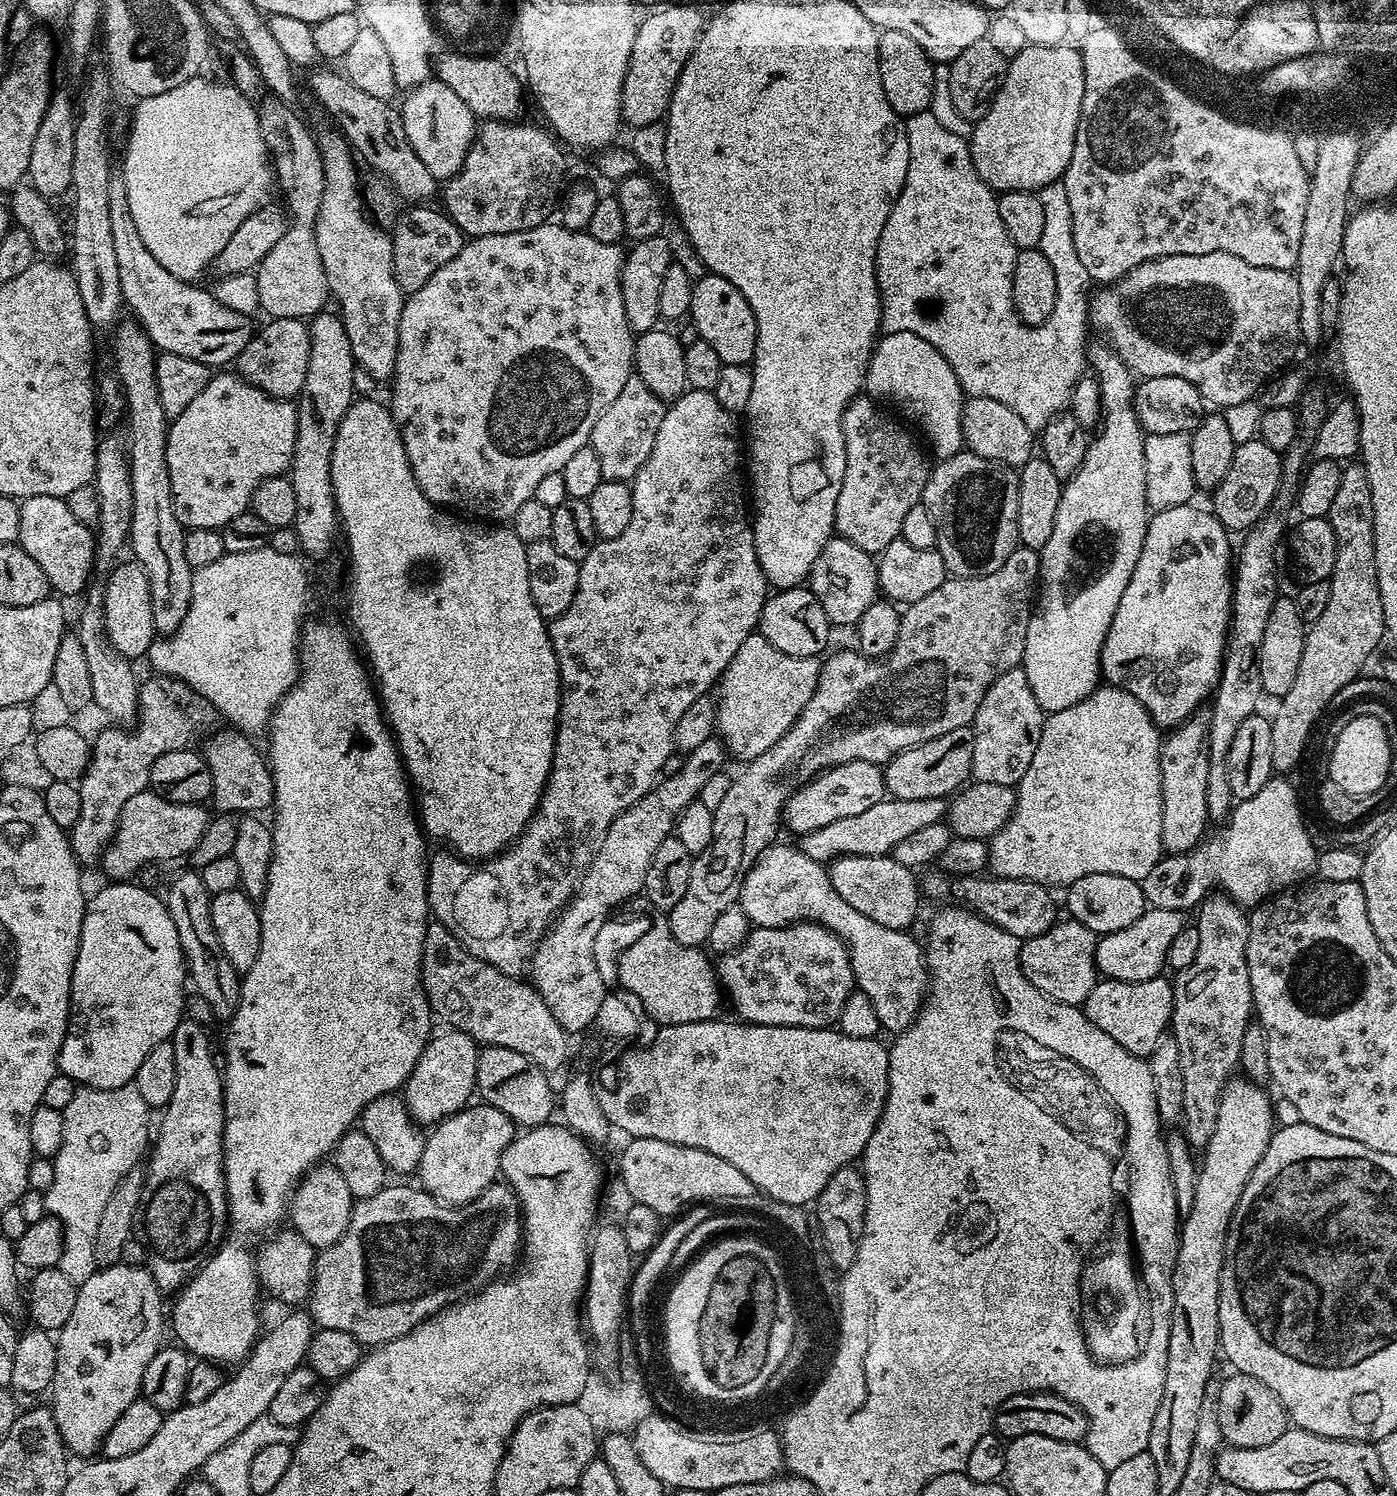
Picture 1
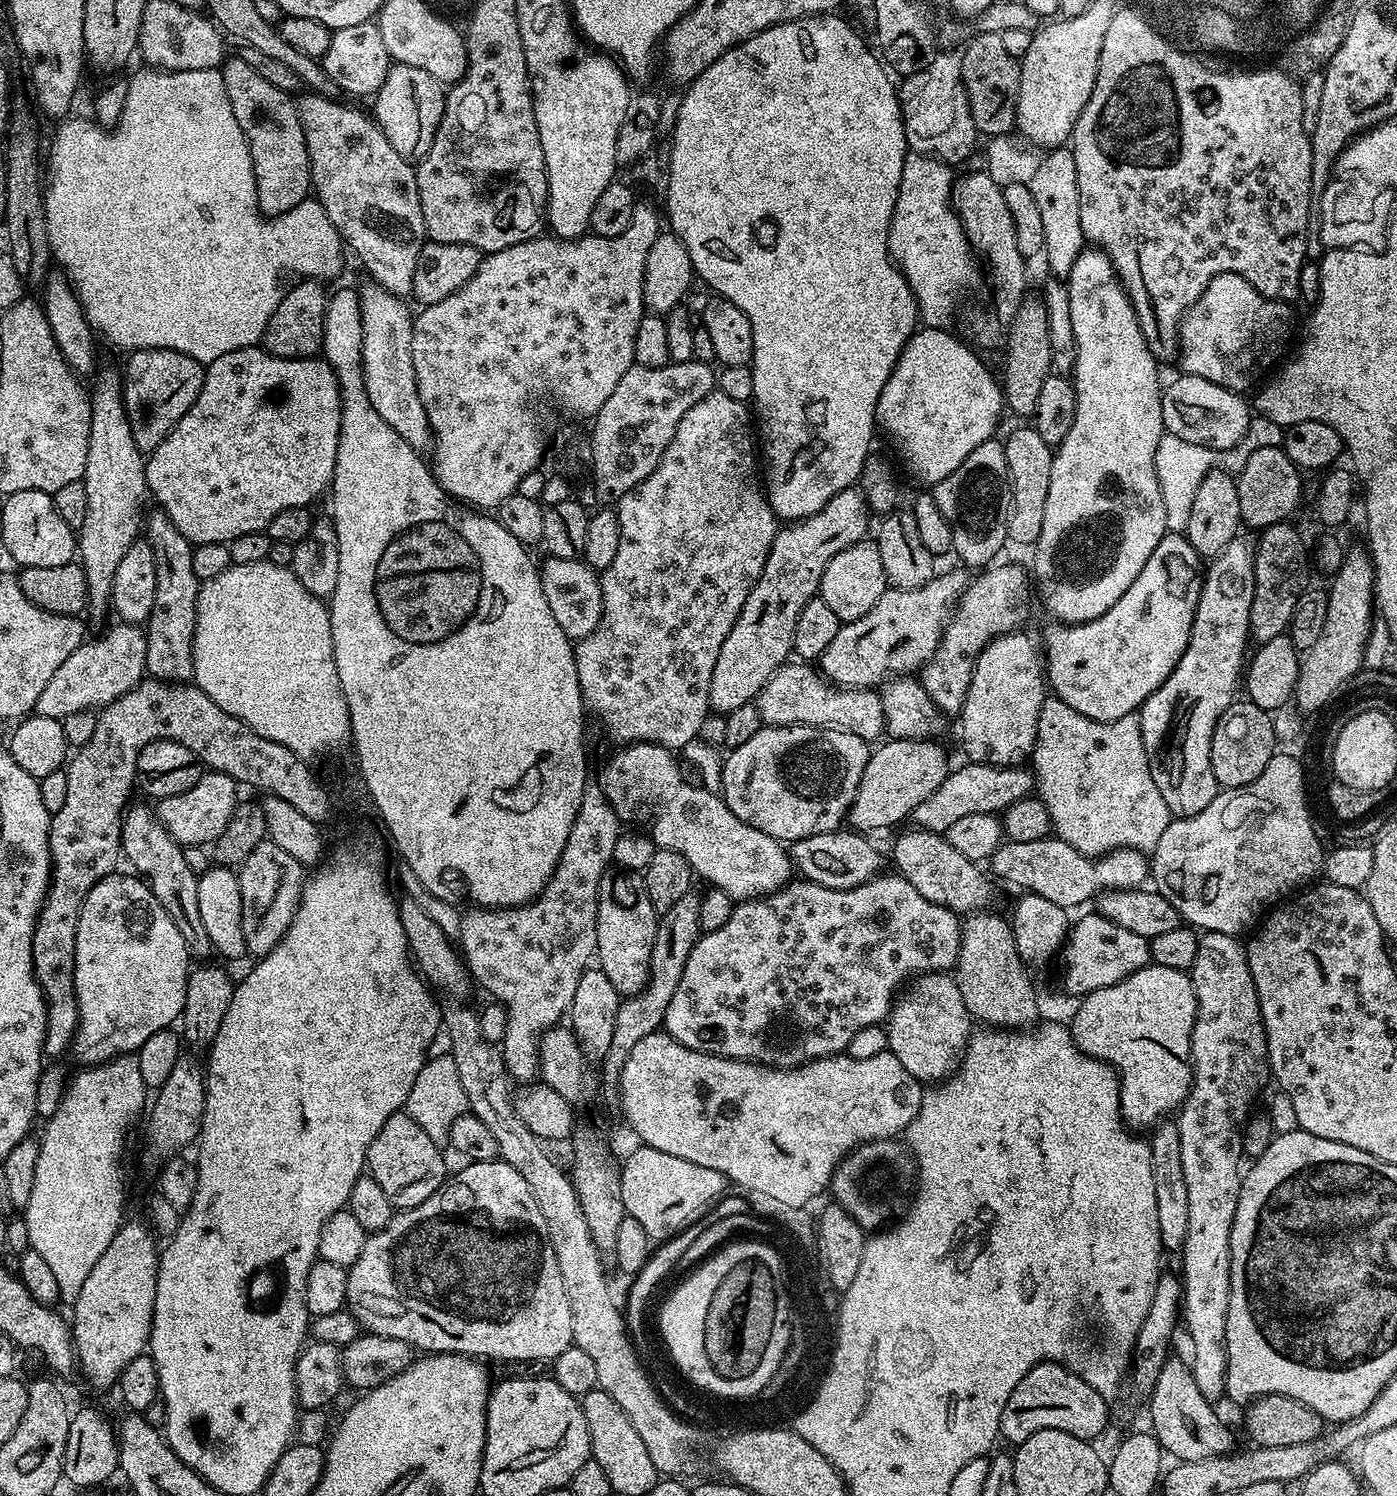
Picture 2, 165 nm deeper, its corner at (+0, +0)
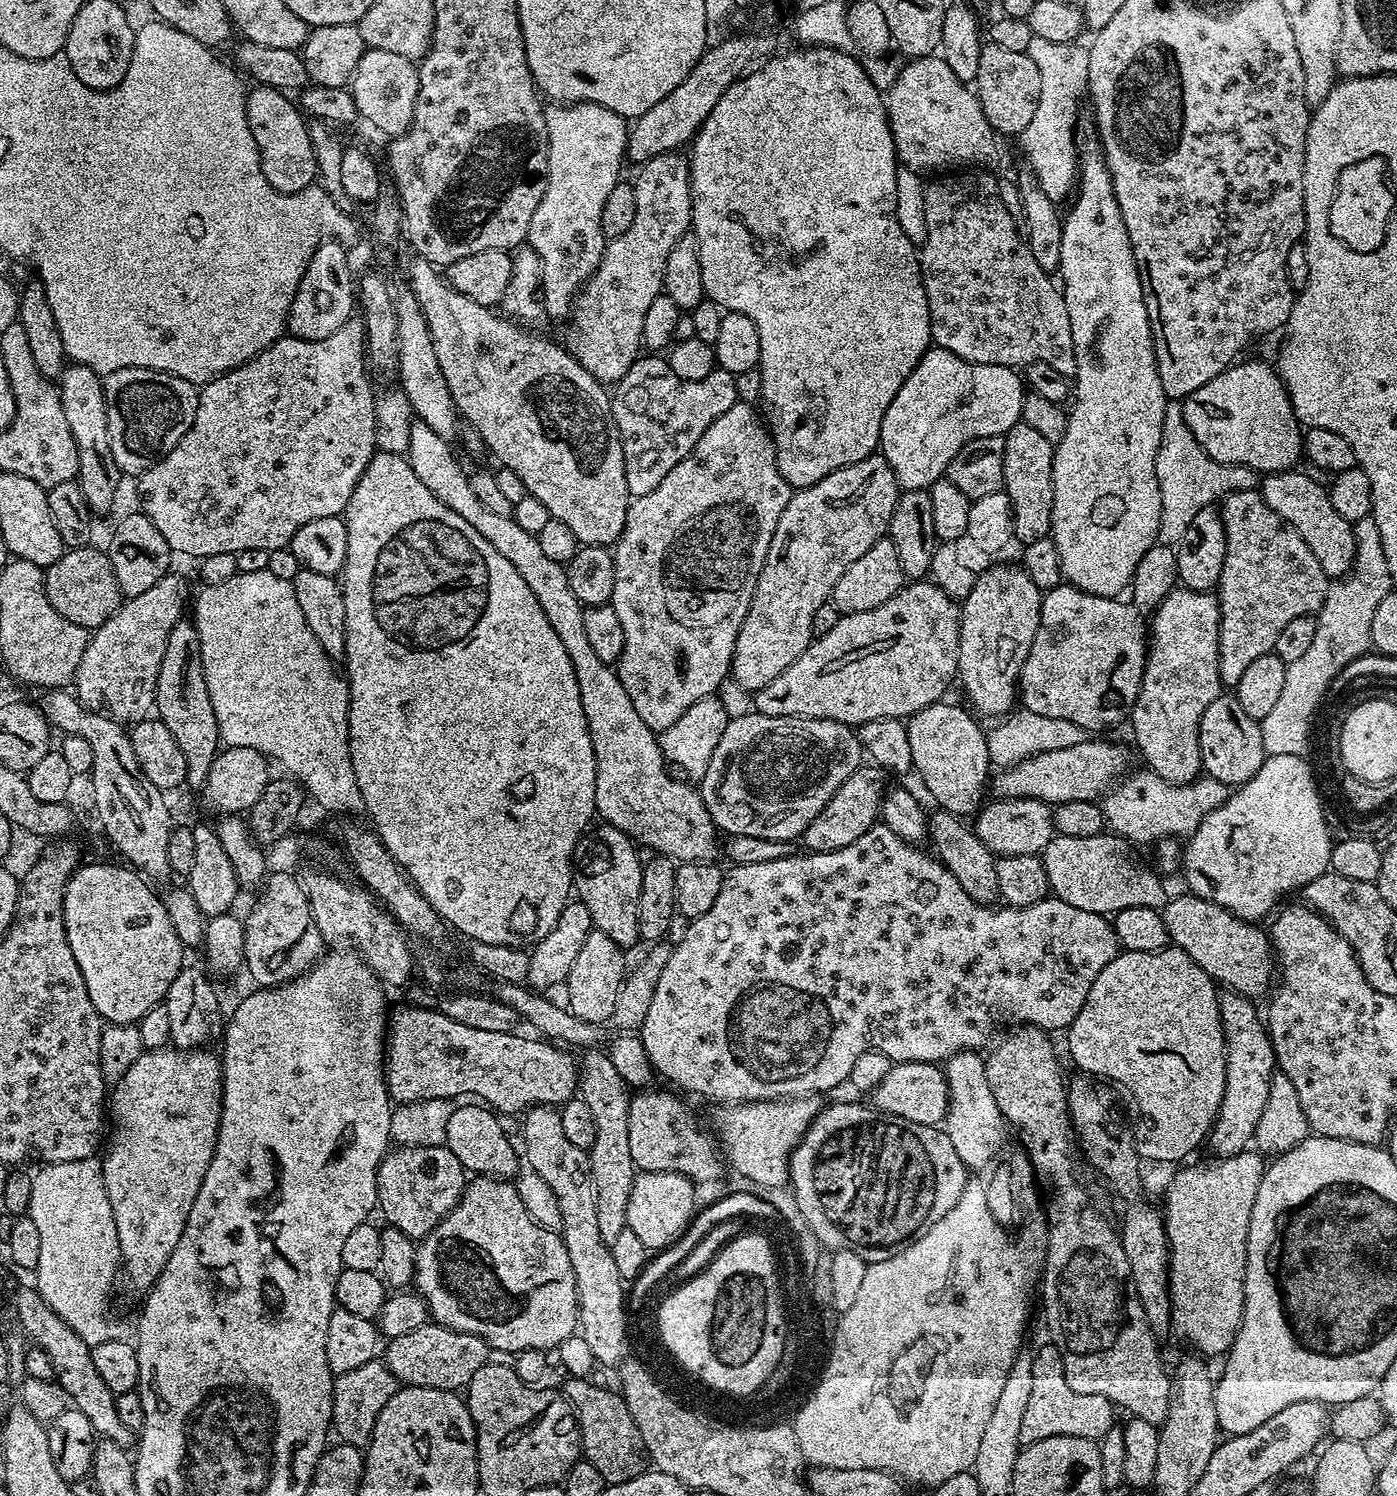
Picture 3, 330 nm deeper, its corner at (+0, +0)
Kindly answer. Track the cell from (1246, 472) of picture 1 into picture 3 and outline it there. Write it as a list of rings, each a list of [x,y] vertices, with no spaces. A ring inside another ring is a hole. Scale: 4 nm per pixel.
[[[1301,470],[1286,472],[1269,472],[1263,477],[1258,491],[1264,497],[1266,506],[1278,514],[1314,550],[1314,558],[1318,558],[1318,566],[1330,578],[1340,578],[1351,572],[1356,557],[1356,539],[1352,533],[1353,521],[1342,518],[1334,506],[1330,506],[1328,489],[1315,480],[1315,475],[1307,476]]]

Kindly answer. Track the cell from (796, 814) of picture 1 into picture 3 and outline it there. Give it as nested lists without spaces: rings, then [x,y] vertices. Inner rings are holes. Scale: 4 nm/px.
[[[753,710],[742,718],[728,721],[718,747],[714,749],[714,758],[710,758],[710,767],[698,781],[698,791],[713,824],[721,833],[792,842],[795,836],[796,839],[803,837],[818,810],[834,798],[842,782],[860,767],[860,737],[849,725],[801,716],[767,716]]]

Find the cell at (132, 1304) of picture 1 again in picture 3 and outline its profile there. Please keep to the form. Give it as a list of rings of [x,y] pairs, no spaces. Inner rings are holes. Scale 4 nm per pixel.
[[[157,1048],[146,1050],[126,1070],[126,1074],[120,1080],[115,1081],[113,1090],[110,1092],[110,1128],[112,1133],[107,1133],[106,1147],[102,1152],[102,1167],[104,1170],[104,1185],[106,1194],[110,1198],[110,1210],[114,1210],[114,1222],[118,1230],[118,1246],[120,1247],[120,1262],[122,1265],[122,1280],[128,1283],[132,1292],[147,1293],[154,1286],[156,1279],[162,1274],[170,1254],[174,1254],[174,1246],[182,1238],[182,1230],[186,1226],[186,1218],[190,1218],[190,1206],[194,1206],[194,1198],[198,1198],[198,1190],[202,1186],[202,1178],[206,1178],[206,1170],[214,1158],[216,1139],[220,1129],[220,1103],[224,1093],[224,1070],[219,1055],[211,1056],[208,1050],[169,1050],[168,1048]]]

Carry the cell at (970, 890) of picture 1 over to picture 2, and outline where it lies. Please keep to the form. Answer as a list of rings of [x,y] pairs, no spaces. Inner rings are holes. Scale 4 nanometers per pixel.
[[[912,826],[909,832],[902,833],[893,842],[892,860],[896,863],[895,871],[904,876],[906,882],[910,882],[910,886],[914,886],[914,890],[918,890],[918,894],[922,894],[928,902],[949,908],[957,914],[978,912],[991,905],[988,903],[992,900],[993,881],[979,863],[958,854],[958,850],[950,846],[947,835]]]

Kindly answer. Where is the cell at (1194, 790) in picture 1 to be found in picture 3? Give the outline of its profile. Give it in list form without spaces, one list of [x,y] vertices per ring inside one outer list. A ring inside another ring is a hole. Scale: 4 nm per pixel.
[[[1177,586],[1151,616],[1144,677],[1130,713],[1132,736],[1148,763],[1145,765],[1155,776],[1171,784],[1190,784],[1202,772],[1202,714],[1222,694],[1220,601],[1212,592],[1195,592]]]

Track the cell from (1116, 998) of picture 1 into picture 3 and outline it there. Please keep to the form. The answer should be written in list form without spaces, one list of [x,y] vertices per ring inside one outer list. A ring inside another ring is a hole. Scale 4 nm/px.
[[[1169,946],[1158,950],[1157,952],[1125,952],[1121,951],[1094,978],[1090,990],[1086,994],[1086,1002],[1082,1010],[1074,1018],[1074,1022],[1068,1025],[1066,1035],[1068,1035],[1068,1052],[1072,1055],[1072,1060],[1077,1064],[1081,1073],[1087,1074],[1093,1078],[1099,1078],[1101,1081],[1109,1082],[1113,1080],[1116,1084],[1121,1084],[1126,1091],[1132,1095],[1132,1100],[1136,1103],[1136,1136],[1134,1132],[1134,1143],[1136,1154],[1141,1161],[1161,1160],[1168,1164],[1171,1160],[1180,1160],[1183,1156],[1188,1156],[1196,1147],[1203,1145],[1208,1138],[1208,1131],[1216,1120],[1218,1110],[1222,1106],[1222,1094],[1226,1086],[1226,1046],[1224,1045],[1224,1031],[1222,1030],[1222,1014],[1220,1013],[1220,997],[1217,985],[1212,977],[1190,958],[1181,948]]]

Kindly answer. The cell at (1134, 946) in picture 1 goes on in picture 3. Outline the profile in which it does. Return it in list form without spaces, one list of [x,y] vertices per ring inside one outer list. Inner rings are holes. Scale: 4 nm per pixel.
[[[878,822],[870,830],[866,830],[866,834],[862,834],[862,838],[850,842],[850,846],[842,846],[842,850],[808,852],[803,854],[804,856],[794,854],[774,862],[750,862],[749,864],[737,864],[729,867],[722,882],[722,891],[718,894],[718,899],[714,901],[714,906],[710,906],[710,910],[706,910],[706,914],[702,914],[702,918],[691,921],[687,925],[688,929],[685,930],[684,937],[678,942],[675,941],[670,954],[670,962],[666,962],[666,967],[662,970],[662,978],[658,978],[658,986],[654,986],[654,999],[650,1001],[650,1011],[646,1014],[646,1022],[642,1022],[642,1026],[638,1029],[638,1035],[644,1043],[644,1049],[648,1055],[648,1063],[659,1075],[661,1072],[670,1083],[677,1084],[677,1086],[672,1085],[677,1089],[685,1088],[688,1092],[697,1092],[698,1095],[705,1096],[708,1100],[724,1100],[720,1102],[725,1105],[748,1104],[751,1100],[798,1100],[815,1097],[817,1095],[815,1092],[828,1092],[831,1088],[838,1087],[840,1083],[843,1085],[850,1074],[850,1066],[854,1066],[854,1062],[862,1054],[870,1051],[886,1054],[898,1064],[909,1064],[910,1062],[936,1064],[949,1060],[959,1052],[983,1049],[983,1044],[989,1043],[988,1012],[996,1012],[999,1008],[1004,1012],[1009,1012],[1012,1016],[1017,1016],[1020,1019],[1017,1021],[1024,1024],[1035,1024],[1037,1028],[1045,1030],[1053,1030],[1052,1028],[1067,1029],[1068,1025],[1074,1022],[1078,1010],[1082,1010],[1082,1006],[1086,1002],[1086,994],[1090,990],[1094,978],[1098,978],[1098,974],[1102,974],[1102,970],[1106,970],[1109,962],[1121,951],[1113,921],[1107,915],[1080,910],[1077,906],[1070,906],[1069,903],[1057,898],[1045,898],[1023,906],[992,908],[996,906],[989,906],[987,903],[974,899],[970,894],[966,894],[966,890],[962,890],[962,886],[958,886],[958,878],[954,878],[954,874],[950,874],[948,867],[940,863],[935,855],[929,854],[927,851],[924,853],[922,849],[923,847],[908,844],[902,838],[898,838],[898,834],[894,834],[894,830],[890,830],[890,826]]]

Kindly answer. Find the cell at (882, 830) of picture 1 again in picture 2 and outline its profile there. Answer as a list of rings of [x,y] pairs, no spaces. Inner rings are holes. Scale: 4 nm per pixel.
[[[964,762],[961,768],[953,767],[948,776],[912,811],[911,819],[917,825],[931,832],[946,834],[954,822],[969,814],[1003,814],[1014,802],[1033,795],[1034,776],[1027,767],[1013,766],[999,768],[989,764],[973,764]]]

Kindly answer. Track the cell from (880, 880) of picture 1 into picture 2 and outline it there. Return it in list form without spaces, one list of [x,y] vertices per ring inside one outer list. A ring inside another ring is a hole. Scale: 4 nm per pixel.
[[[837,830],[826,834],[810,834],[810,838],[793,840],[790,844],[793,869],[803,879],[818,886],[842,890],[866,883],[881,875],[884,860],[880,852],[871,844],[867,835],[855,830]]]

